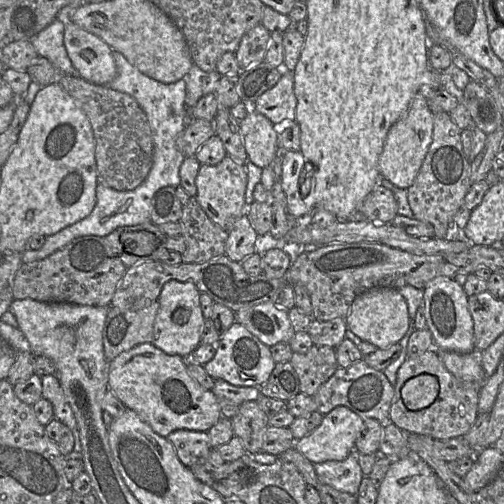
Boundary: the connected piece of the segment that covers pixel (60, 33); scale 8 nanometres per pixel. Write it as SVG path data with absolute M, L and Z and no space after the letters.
M54 19L46 28L29 40L38 55L47 58L63 73L80 76L73 66L64 46L64 23Z

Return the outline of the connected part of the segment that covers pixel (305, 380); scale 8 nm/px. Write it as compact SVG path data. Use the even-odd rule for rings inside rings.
M313 345L305 354L293 352L289 363L294 368L300 392L313 396L339 367L335 348Z

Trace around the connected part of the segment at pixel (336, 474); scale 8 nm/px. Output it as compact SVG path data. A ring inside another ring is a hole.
M353 449L342 461L329 460L313 464L320 483L356 496L364 477L358 463L359 454L360 452Z

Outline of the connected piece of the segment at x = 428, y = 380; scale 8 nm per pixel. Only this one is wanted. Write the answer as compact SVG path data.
M427 373L410 378L401 389L403 404L411 411L430 406L436 400L438 394L438 379Z

